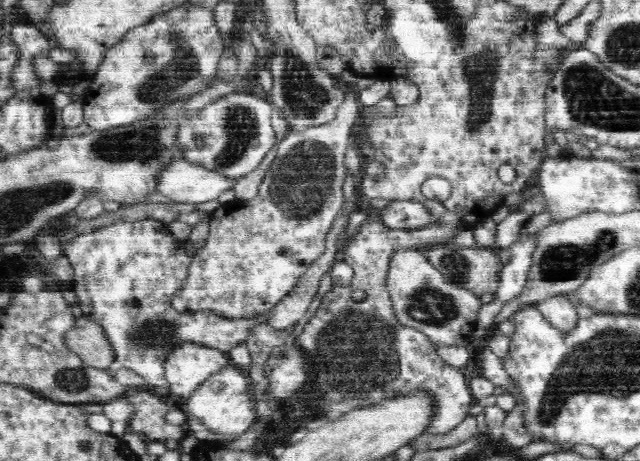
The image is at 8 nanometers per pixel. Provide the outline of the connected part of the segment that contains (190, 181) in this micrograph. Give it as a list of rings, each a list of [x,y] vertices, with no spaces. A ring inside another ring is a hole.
[[[174,159],[159,173],[155,191],[169,202],[198,204],[218,198],[223,191],[232,188],[235,181],[224,177],[219,170],[204,169],[195,162]]]

